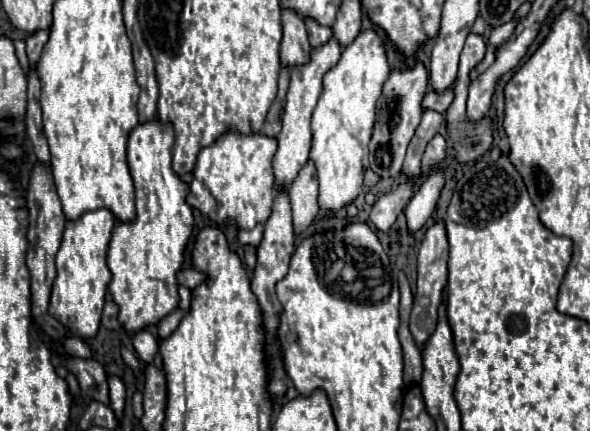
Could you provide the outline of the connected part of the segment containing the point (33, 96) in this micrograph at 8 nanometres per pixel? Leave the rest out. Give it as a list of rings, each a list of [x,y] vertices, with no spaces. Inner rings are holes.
[[[31,70],[29,76],[29,90],[27,90],[27,116],[25,116],[25,126],[27,126],[27,138],[33,144],[35,156],[41,162],[49,162],[49,146],[43,134],[43,124],[41,124],[41,108],[39,108],[39,78],[35,70]]]

